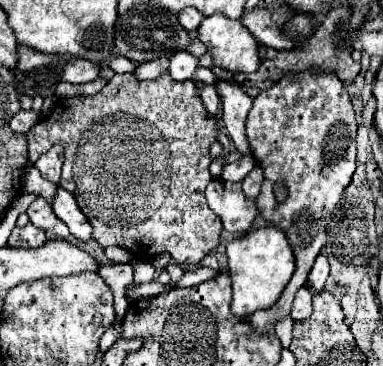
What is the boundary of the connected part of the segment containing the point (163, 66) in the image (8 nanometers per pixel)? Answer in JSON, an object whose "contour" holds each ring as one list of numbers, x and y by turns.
{"contour":[[157,58,157,60,151,60,151,62,145,62,145,64,139,64,137,70,135,70,135,76,139,80,151,80,151,78,159,78,163,74,167,74,167,60,169,58]]}

